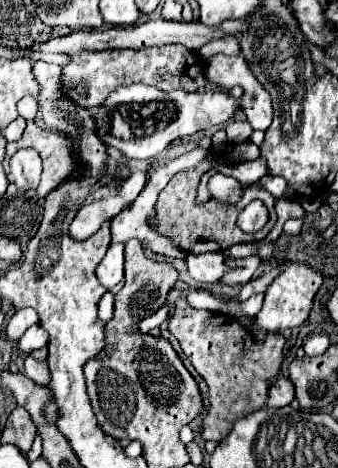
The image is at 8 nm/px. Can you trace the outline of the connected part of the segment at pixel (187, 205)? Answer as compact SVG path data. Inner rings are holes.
M227 145L225 148L222 148L222 151L218 149L212 149L212 155L210 155L210 161L194 167L194 169L186 169L178 175L174 175L170 179L170 183L162 189L160 197L158 197L158 203L156 203L156 213L158 213L158 221L160 221L160 231L162 233L168 233L174 237L174 243L182 249L182 251L188 251L188 253L206 253L206 251L224 251L236 243L256 243L256 241L262 241L270 231L272 227L276 225L276 211L274 211L274 203L276 199L264 191L264 189L248 189L245 191L242 199L236 203L236 205L222 205L218 201L208 201L204 205L196 205L194 203L194 197L196 197L196 185L202 177L204 171L208 171L214 161L224 161L226 165L233 165L230 156L230 147ZM252 199L260 199L268 211L270 211L270 221L268 225L254 233L254 235L248 235L248 233L242 233L238 227L236 227L237 216L240 212L247 206Z

